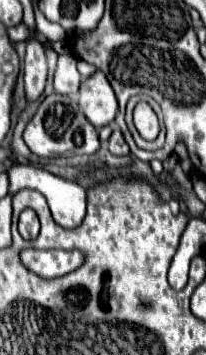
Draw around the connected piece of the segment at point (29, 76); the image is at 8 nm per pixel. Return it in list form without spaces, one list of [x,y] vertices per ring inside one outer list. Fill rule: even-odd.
[[[31,39],[27,43],[27,55],[25,55],[25,65],[23,65],[23,81],[25,81],[25,99],[27,103],[33,103],[39,99],[45,91],[47,85],[47,55],[43,43]]]

